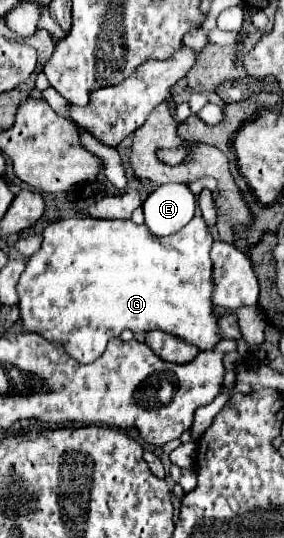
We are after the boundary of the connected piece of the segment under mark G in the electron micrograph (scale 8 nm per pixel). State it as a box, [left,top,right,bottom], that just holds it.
[17,216,223,364]

